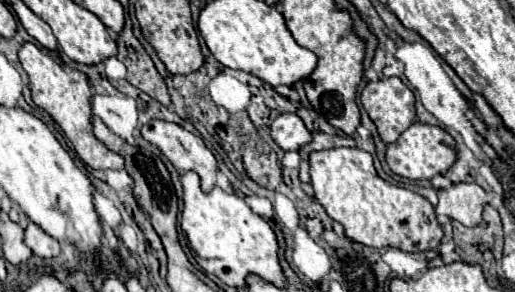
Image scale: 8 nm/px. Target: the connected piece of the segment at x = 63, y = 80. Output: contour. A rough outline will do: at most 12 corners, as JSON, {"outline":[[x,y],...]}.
{"outline":[[32,42],[20,48],[34,104],[94,170],[124,168],[92,132],[92,86]]}

